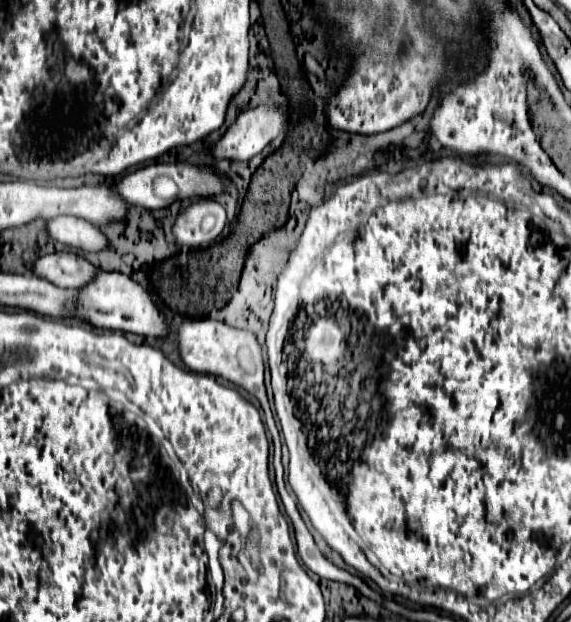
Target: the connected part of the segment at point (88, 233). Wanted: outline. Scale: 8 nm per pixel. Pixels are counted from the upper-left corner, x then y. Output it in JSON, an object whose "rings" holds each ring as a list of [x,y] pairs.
{"rings":[[[59,215],[53,219],[47,219],[47,233],[59,243],[85,249],[89,253],[105,249],[105,235],[91,223],[79,217],[71,215]]]}

